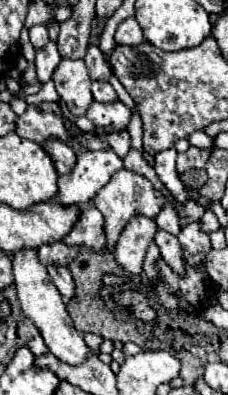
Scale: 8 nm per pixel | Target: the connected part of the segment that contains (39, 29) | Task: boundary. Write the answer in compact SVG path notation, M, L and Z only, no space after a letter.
M34 25L30 27L30 43L34 45L34 49L42 49L48 43L48 29L46 25Z

